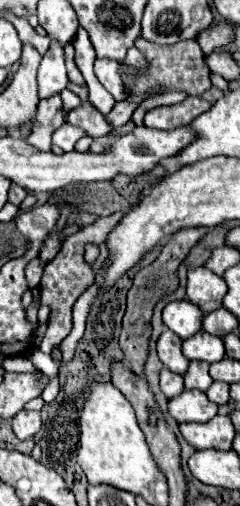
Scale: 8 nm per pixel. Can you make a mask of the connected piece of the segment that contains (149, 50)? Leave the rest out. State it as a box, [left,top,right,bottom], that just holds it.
[120,37,212,99]

